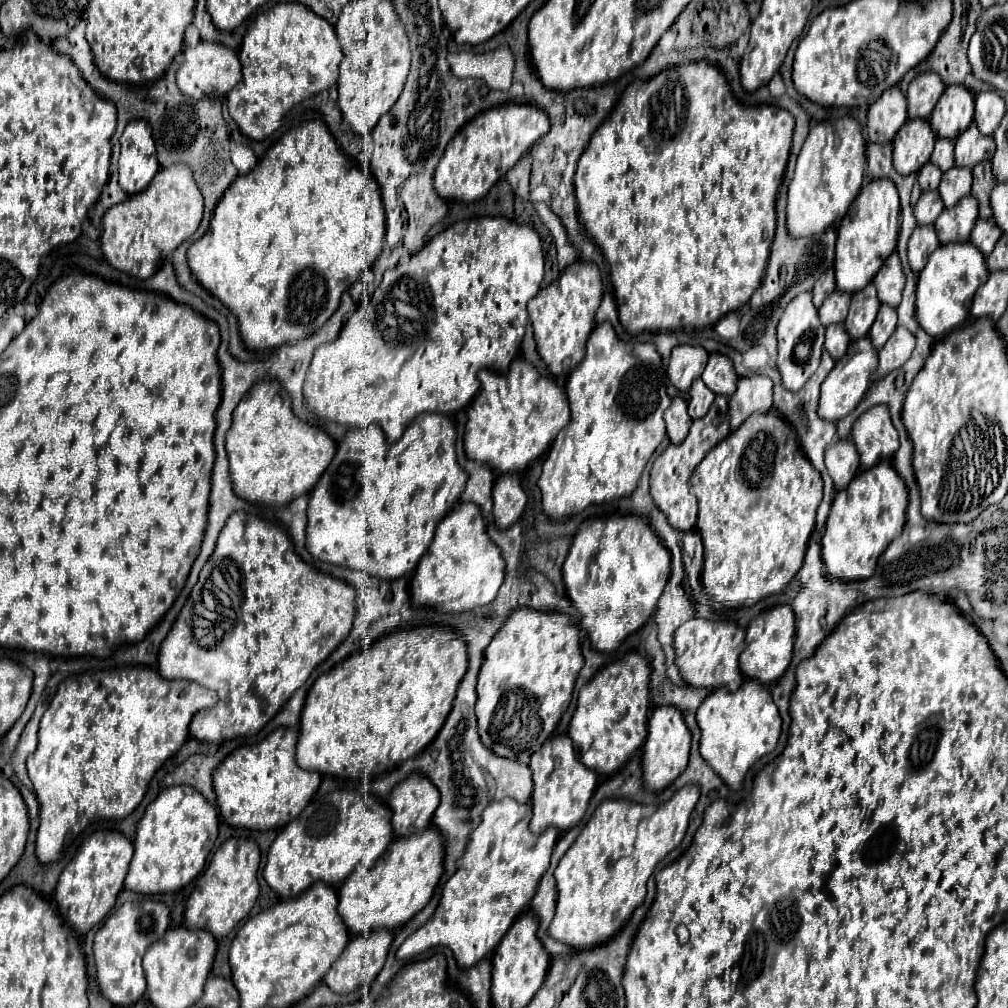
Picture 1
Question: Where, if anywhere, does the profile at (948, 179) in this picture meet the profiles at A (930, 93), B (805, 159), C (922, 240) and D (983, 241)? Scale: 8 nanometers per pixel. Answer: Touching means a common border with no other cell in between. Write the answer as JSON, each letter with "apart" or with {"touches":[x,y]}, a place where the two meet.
{"A":"apart","B":"apart","C":"apart","D":"apart"}

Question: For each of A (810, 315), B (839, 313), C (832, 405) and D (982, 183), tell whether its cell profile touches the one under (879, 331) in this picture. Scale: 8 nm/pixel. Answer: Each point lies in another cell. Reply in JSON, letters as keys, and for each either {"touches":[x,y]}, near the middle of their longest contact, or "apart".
{"A":"apart","B":"apart","C":{"touches":[871,343]},"D":"apart"}

